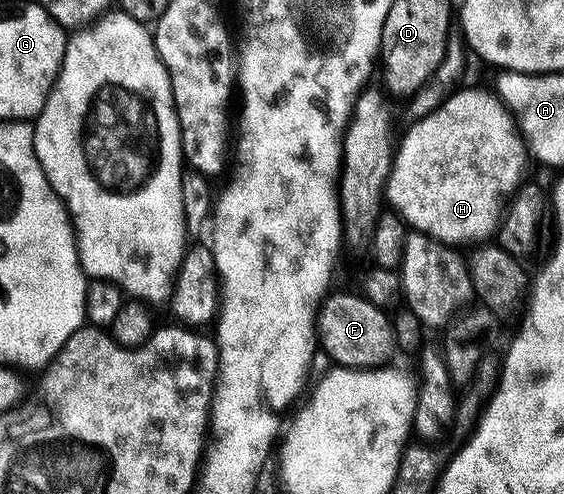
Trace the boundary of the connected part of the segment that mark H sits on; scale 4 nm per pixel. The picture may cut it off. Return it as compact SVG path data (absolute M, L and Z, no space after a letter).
M457 88L433 113L414 122L408 134L399 138L386 182L387 204L403 217L405 226L453 247L479 246L499 230L506 212L504 197L511 198L525 184L524 172L530 162L530 150L512 110L491 88L482 88Z

